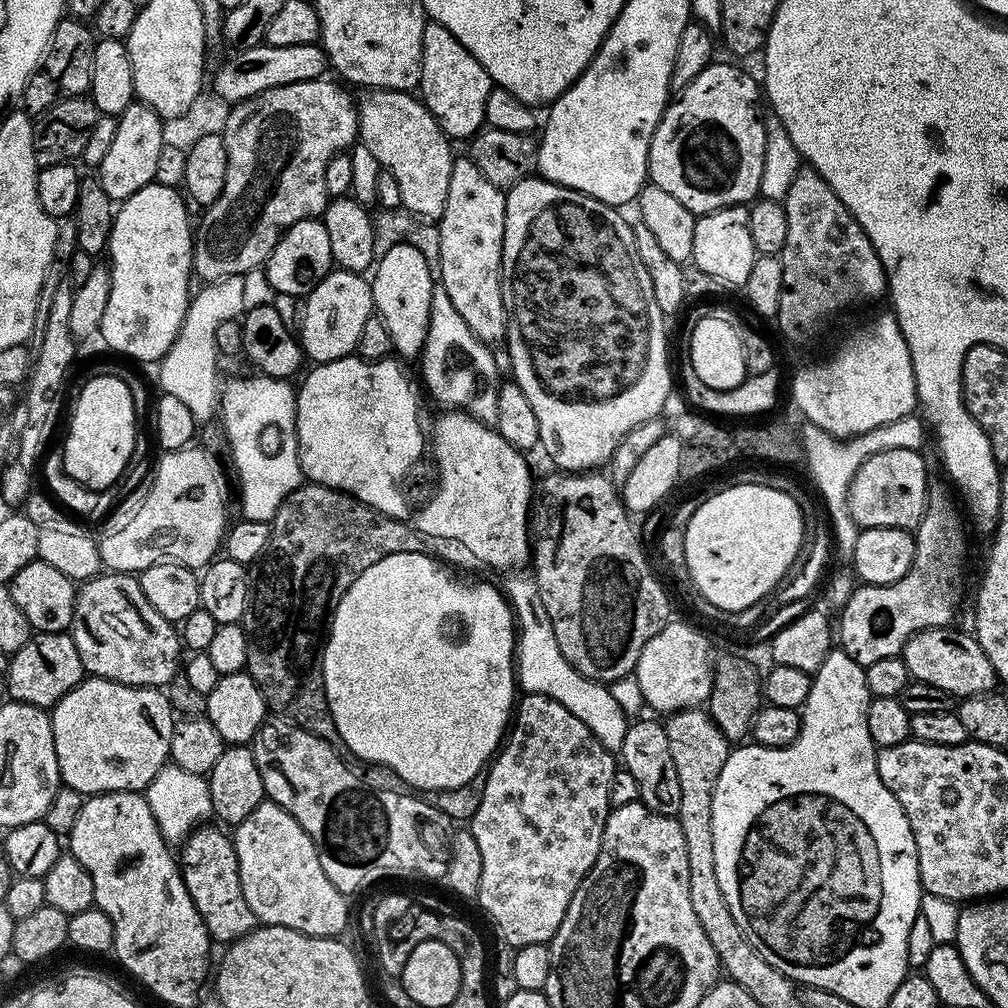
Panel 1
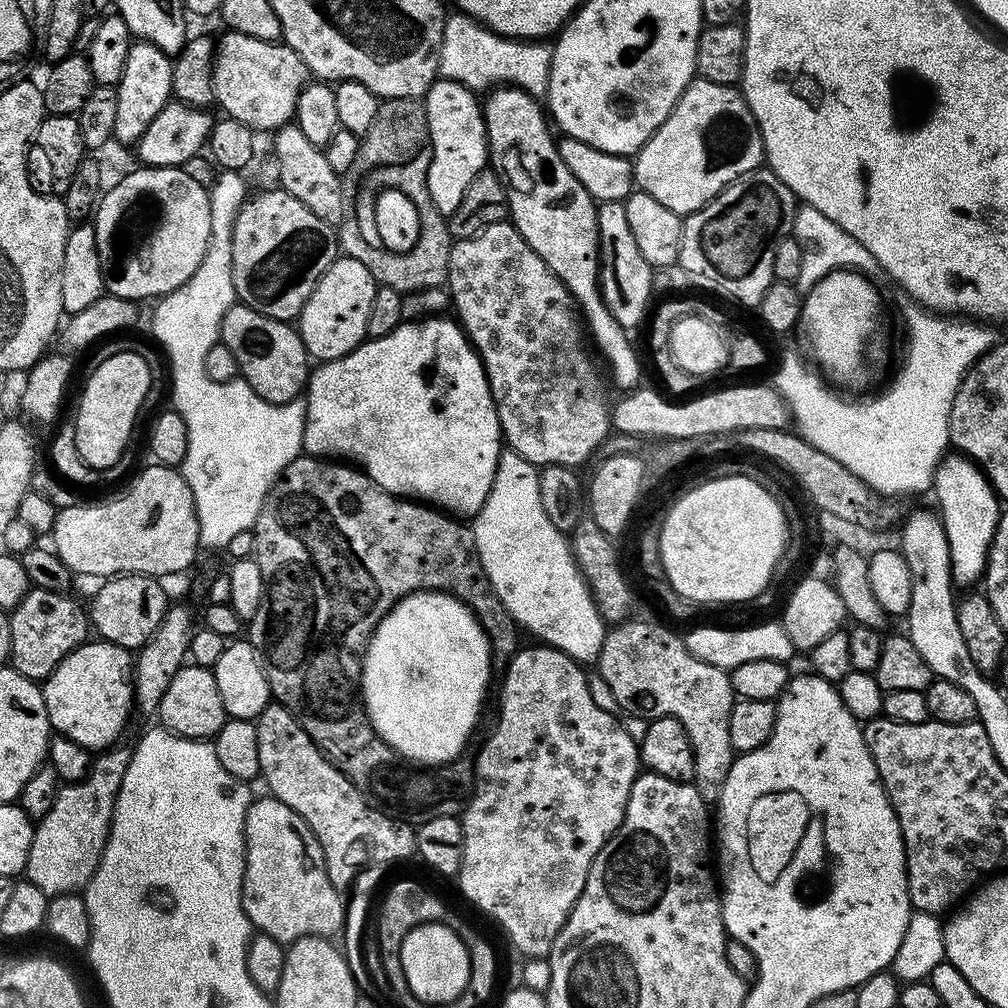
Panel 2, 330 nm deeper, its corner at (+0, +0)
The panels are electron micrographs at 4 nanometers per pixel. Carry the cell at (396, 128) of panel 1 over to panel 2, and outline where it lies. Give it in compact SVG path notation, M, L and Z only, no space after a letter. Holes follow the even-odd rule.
M225 31L223 35L224 37L219 37L216 45L216 61L212 71L215 103L220 104L221 110L224 111L221 113L229 120L242 122L256 134L272 134L284 124L293 123L298 106L298 94L302 94L304 87L310 82L306 62L302 62L299 54L283 42L262 42L262 38L246 38L246 34L229 31Z

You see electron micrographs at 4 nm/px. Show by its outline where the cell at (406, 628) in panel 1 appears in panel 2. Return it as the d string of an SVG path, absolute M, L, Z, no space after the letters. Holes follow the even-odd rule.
M411 592L403 596L396 605L380 619L380 625L372 631L372 637L368 640L368 646L362 653L362 667L360 670L360 694L364 701L364 710L368 713L368 721L372 728L384 741L392 747L397 757L408 762L415 762L420 766L439 766L449 763L461 755L464 743L472 736L476 728L476 719L480 716L480 707L484 704L484 691L488 688L488 671L492 668L493 653L490 651L488 635L480 621L476 619L472 609L452 596L449 592Z

